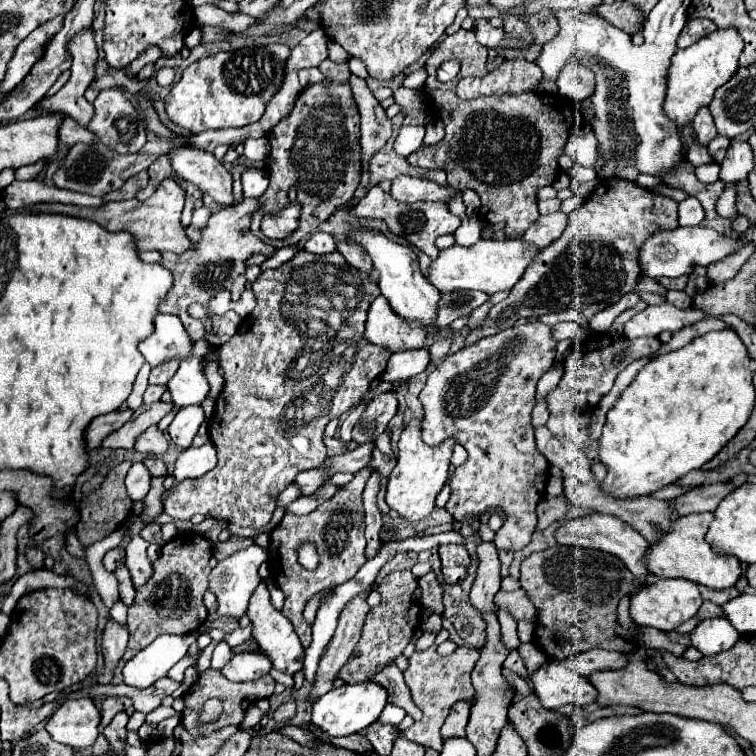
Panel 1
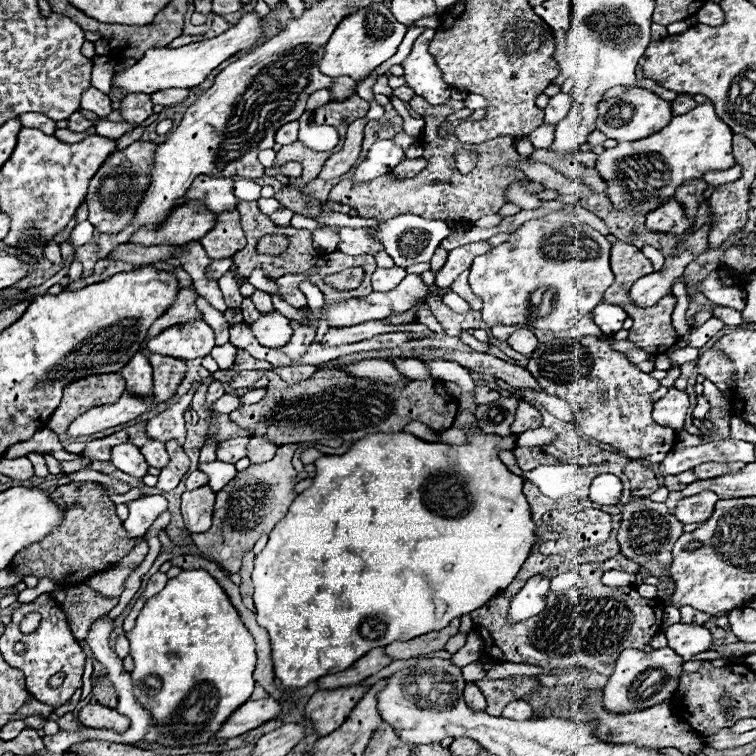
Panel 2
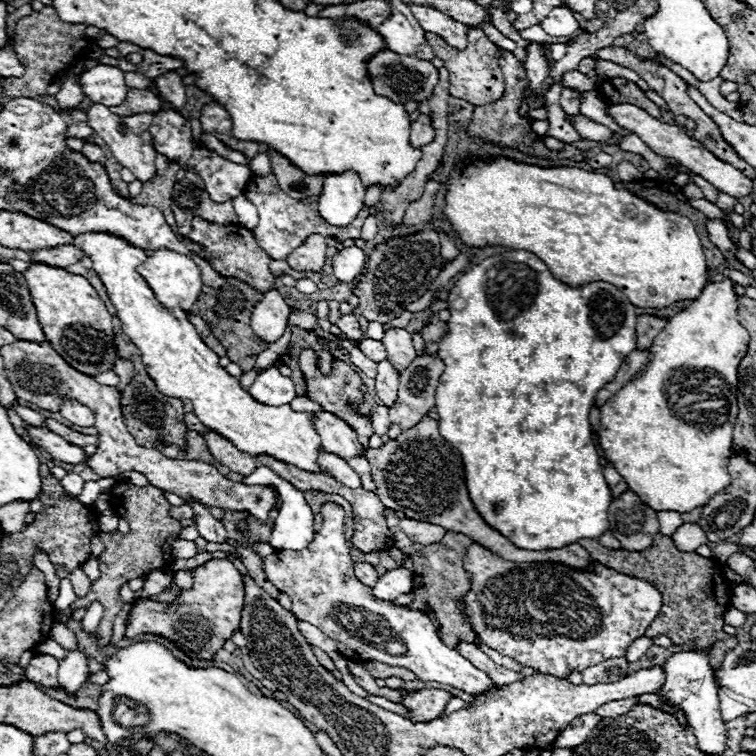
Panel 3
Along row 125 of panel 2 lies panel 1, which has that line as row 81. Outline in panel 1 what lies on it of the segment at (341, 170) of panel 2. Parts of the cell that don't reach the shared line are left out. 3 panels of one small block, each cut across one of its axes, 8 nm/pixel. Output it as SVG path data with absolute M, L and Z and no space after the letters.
M352 76L350 78L352 92L360 110L360 122L362 122L362 164L368 164L376 152L382 150L382 146L392 136L392 124L384 116L384 108L376 100L376 96L370 92L366 80Z

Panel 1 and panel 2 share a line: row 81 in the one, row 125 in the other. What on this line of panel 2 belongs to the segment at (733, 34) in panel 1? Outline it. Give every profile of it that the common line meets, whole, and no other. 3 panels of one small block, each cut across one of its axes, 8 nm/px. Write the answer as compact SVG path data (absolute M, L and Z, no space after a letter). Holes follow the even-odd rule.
M706 102L698 104L688 114L674 116L672 122L656 136L636 142L620 142L616 148L608 148L598 156L596 170L608 182L606 194L616 208L634 212L636 200L636 212L650 212L652 208L664 204L664 200L670 200L682 182L702 178L706 170L732 168L732 138L734 134L730 126L716 116L714 104ZM660 158L664 166L660 166ZM626 174L636 174L636 182ZM660 182L664 182L664 186L660 186ZM634 188L642 198L632 198Z

